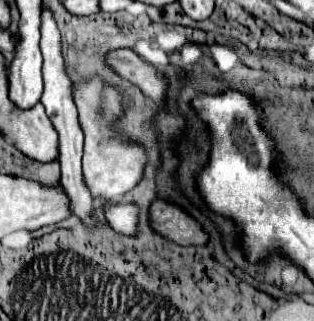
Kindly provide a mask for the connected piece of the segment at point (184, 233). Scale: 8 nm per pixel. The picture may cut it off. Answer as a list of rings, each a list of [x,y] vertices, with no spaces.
[[[156,199],[150,207],[152,227],[178,245],[206,245],[208,233],[178,205]]]

